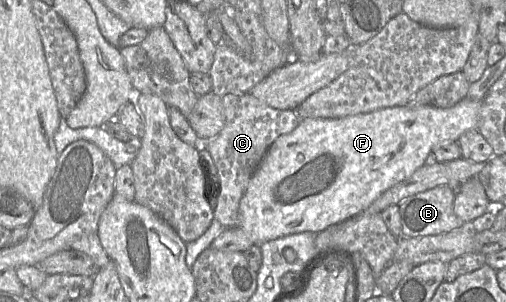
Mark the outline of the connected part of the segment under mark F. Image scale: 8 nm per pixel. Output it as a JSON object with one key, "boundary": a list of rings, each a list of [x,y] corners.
{"boundary":[[[466,96],[450,108],[395,106],[342,118],[302,119],[291,133],[278,137],[272,143],[258,168],[253,173],[240,201],[239,225],[237,228],[243,230],[254,241],[255,245],[261,245],[267,241],[290,234],[302,232],[318,233],[333,225],[356,217],[364,212],[386,190],[409,178],[417,169],[427,164],[432,158],[432,150],[436,145],[443,142],[457,142],[464,132],[478,129],[480,108],[481,101],[476,101]]]}

